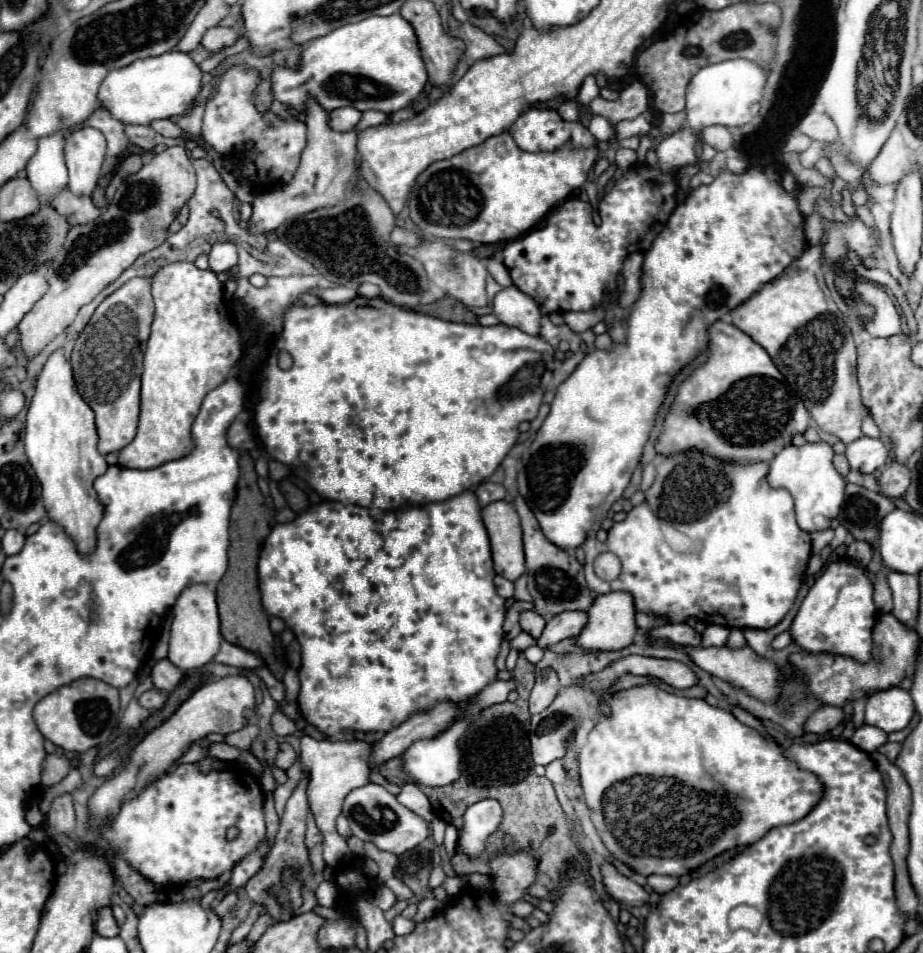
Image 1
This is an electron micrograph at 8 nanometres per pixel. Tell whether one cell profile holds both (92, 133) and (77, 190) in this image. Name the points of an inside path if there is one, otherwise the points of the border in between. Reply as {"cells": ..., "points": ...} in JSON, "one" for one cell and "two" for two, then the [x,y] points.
{"cells":"one","points":[[84,162]]}

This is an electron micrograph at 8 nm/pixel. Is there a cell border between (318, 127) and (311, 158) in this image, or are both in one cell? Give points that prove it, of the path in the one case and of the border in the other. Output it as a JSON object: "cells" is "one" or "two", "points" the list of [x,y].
{"cells":"one","points":[[320,144]]}

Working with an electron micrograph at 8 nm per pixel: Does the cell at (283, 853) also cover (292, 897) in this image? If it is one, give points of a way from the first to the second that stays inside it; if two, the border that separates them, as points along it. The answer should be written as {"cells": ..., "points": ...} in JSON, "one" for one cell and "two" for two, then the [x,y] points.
{"cells":"one","points":[[295,874]]}

